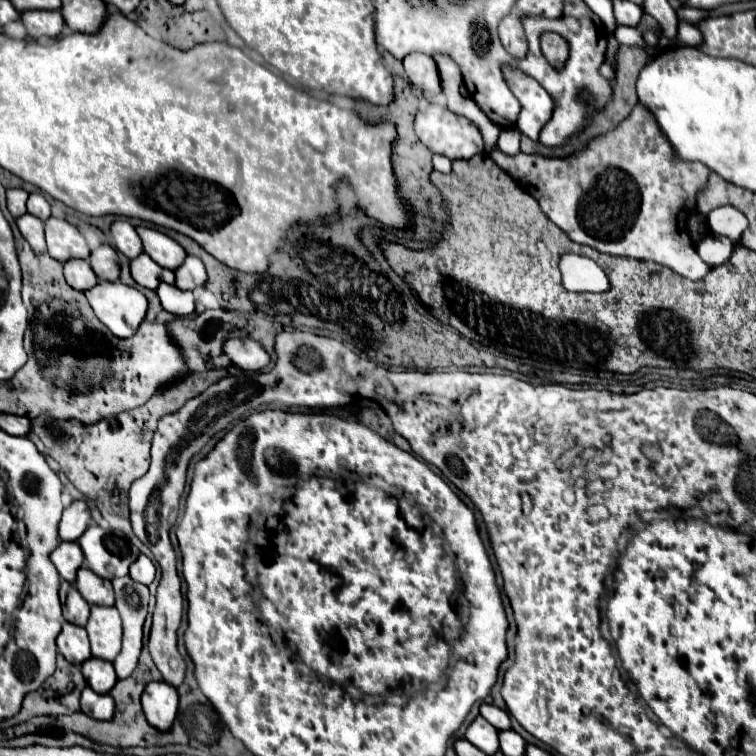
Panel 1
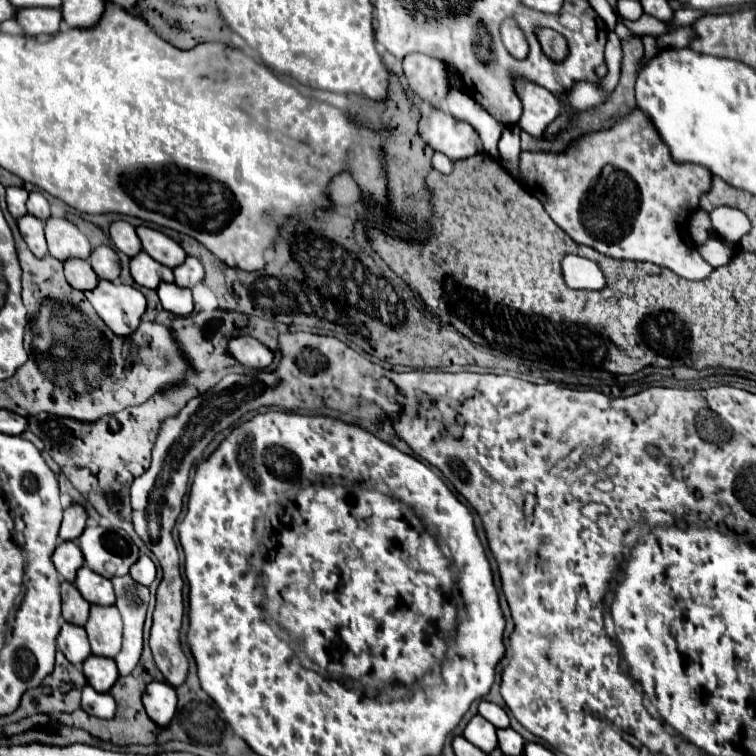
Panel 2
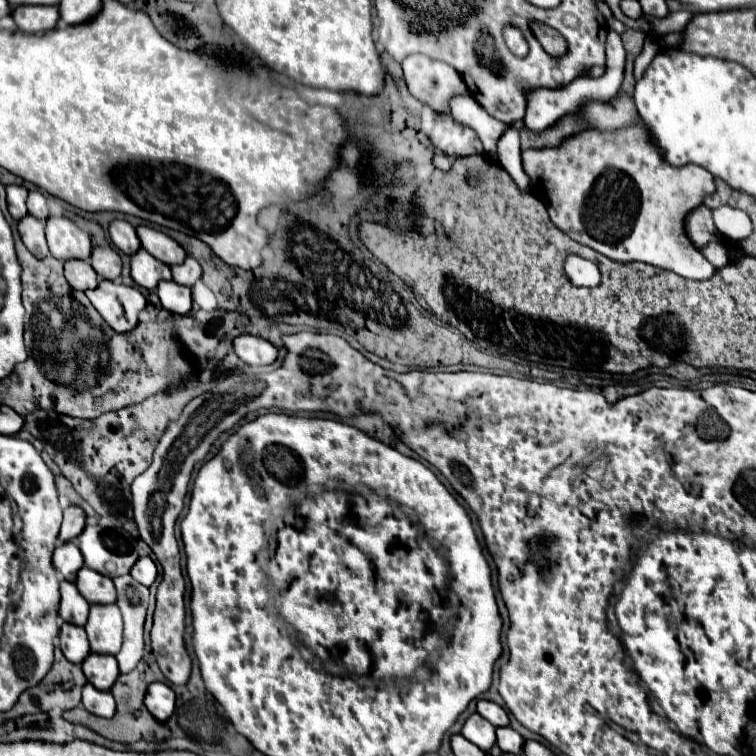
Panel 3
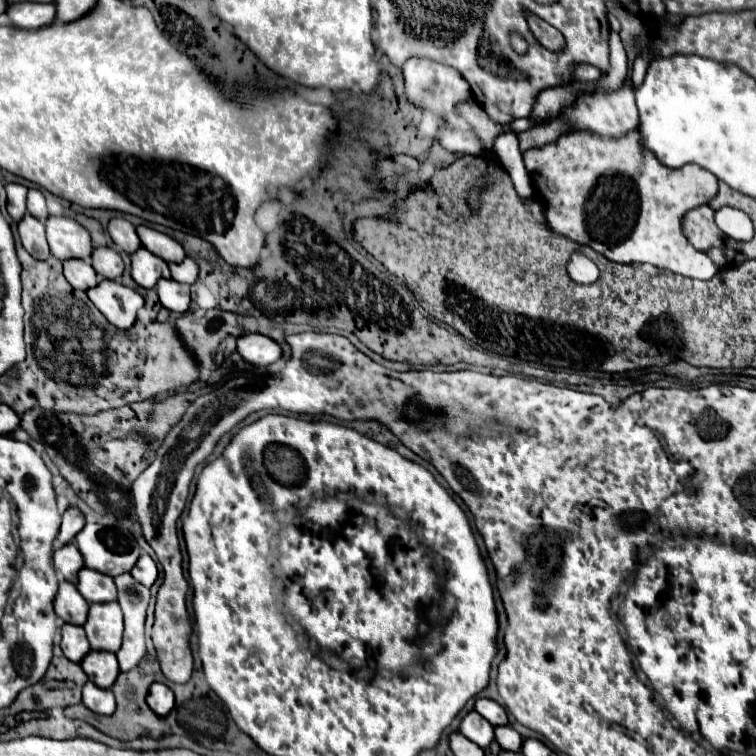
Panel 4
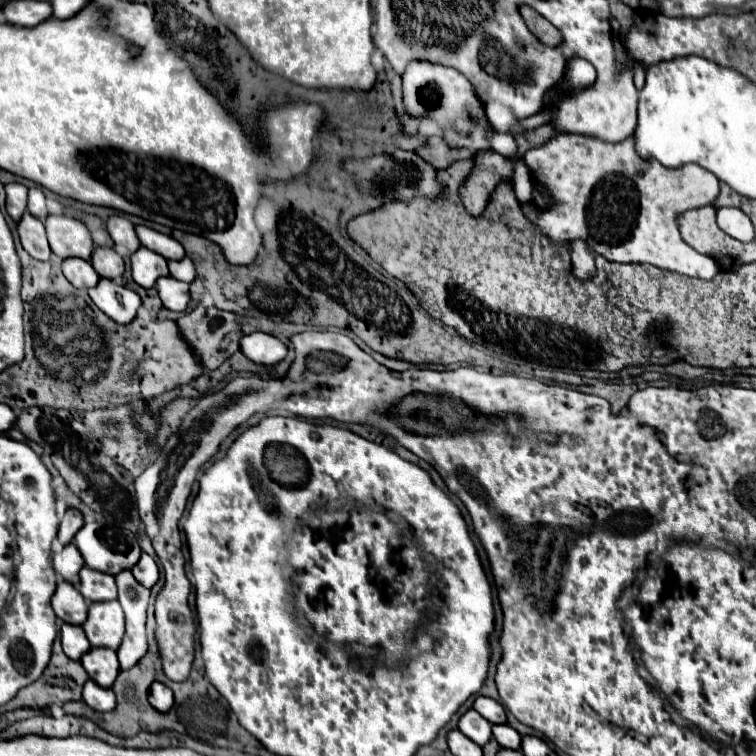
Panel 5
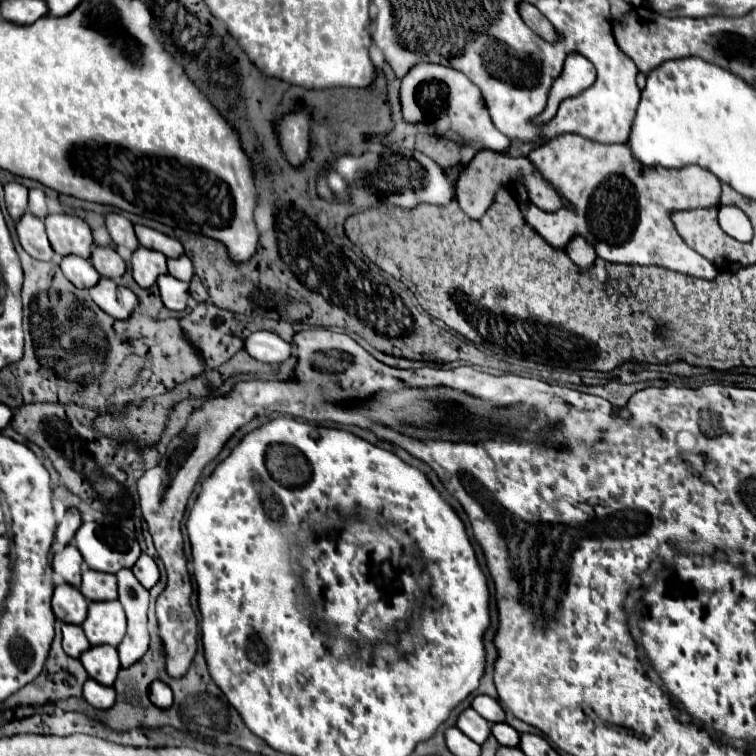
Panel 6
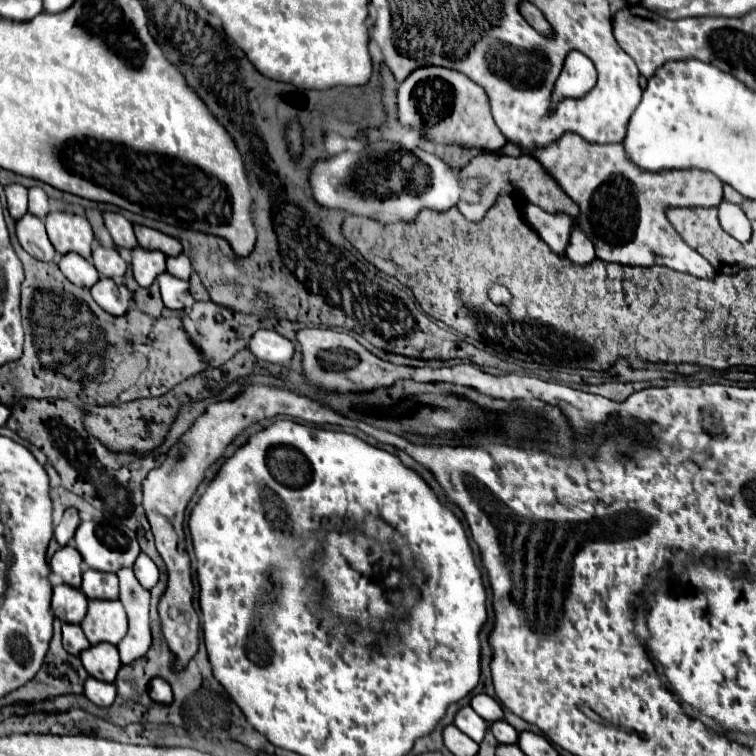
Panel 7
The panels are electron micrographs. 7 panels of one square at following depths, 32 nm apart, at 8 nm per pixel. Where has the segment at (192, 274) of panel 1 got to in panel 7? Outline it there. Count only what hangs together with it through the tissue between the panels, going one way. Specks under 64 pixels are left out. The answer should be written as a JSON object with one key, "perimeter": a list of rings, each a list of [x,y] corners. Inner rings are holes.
{"perimeter":[[[180,254],[180,256],[170,256],[166,260],[166,266],[168,266],[168,272],[176,278],[182,278],[182,280],[188,280],[190,278],[190,272],[192,272],[192,264],[188,260],[186,254]]]}

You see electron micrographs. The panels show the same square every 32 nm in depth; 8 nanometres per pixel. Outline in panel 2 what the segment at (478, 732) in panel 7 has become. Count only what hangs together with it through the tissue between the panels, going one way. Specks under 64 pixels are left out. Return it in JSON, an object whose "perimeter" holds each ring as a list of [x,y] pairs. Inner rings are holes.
{"perimeter":[[[480,714],[472,716],[472,720],[466,724],[464,738],[468,742],[472,742],[474,746],[478,746],[486,754],[490,754],[498,746],[496,728],[492,724],[488,724],[488,720],[484,720]]]}

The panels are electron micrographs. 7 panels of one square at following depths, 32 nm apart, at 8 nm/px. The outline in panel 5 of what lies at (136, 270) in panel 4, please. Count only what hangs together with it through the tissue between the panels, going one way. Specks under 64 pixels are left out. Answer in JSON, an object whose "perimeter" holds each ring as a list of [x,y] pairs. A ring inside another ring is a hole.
{"perimeter":[[[138,248],[132,254],[132,278],[136,284],[142,288],[152,288],[160,276],[168,276],[168,266],[166,260],[148,250],[148,248]]]}

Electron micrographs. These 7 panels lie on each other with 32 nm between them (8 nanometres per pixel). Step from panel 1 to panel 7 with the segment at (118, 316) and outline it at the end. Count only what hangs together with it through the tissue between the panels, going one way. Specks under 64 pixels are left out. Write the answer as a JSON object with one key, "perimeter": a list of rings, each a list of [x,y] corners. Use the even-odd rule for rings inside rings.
{"perimeter":[[[104,276],[90,288],[90,294],[100,308],[104,308],[114,316],[126,314],[128,302],[132,300],[132,294],[124,284],[118,284],[112,278],[104,278]]]}

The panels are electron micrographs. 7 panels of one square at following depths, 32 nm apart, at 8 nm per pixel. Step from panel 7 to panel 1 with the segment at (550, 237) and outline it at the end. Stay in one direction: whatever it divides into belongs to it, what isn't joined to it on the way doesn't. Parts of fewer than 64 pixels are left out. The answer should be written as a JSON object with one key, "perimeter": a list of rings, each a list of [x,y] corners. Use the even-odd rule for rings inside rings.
{"perimeter":[[[636,104],[632,114],[620,122],[614,130],[592,138],[584,150],[574,152],[566,158],[546,158],[540,154],[524,154],[520,152],[516,158],[504,156],[500,150],[492,152],[494,162],[508,172],[530,196],[534,196],[546,216],[562,228],[574,242],[590,246],[602,254],[624,256],[634,260],[650,260],[662,266],[668,266],[676,274],[688,280],[702,280],[708,274],[710,266],[720,266],[730,260],[734,242],[726,236],[708,234],[704,242],[696,244],[688,232],[688,216],[692,218],[696,212],[698,192],[708,184],[708,168],[700,162],[684,162],[674,156],[672,146],[660,132],[652,114]]]}

